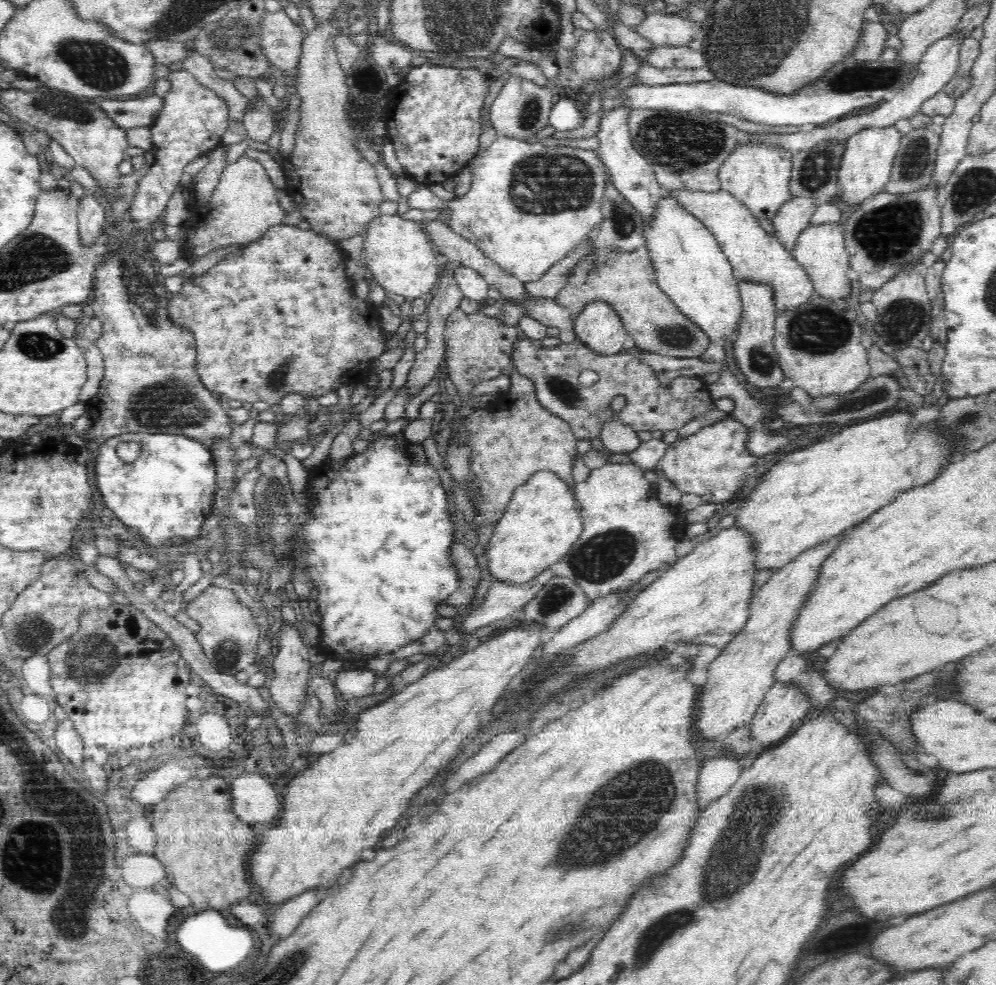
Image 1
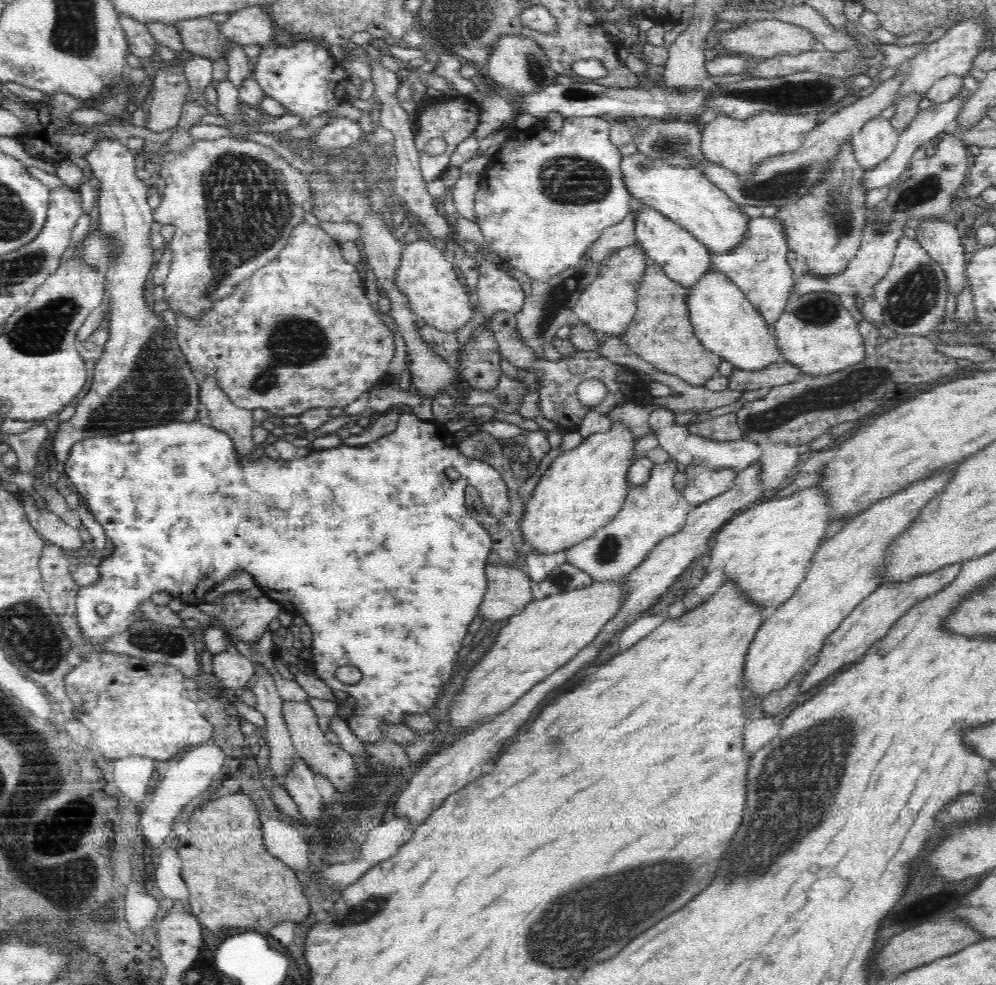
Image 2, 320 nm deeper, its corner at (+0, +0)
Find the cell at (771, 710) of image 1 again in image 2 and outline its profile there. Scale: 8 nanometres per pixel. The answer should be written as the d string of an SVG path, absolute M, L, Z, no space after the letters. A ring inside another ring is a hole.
M962 563L948 565L934 573L926 573L924 576L914 578L914 580L900 582L900 585L887 585L876 589L871 596L860 602L850 612L850 615L840 622L840 626L824 640L824 647L820 650L818 664L808 670L808 676L804 676L802 690L810 690L812 686L816 686L819 682L834 675L842 666L854 663L859 657L863 657L865 652L870 650L876 641L883 639L892 625L904 614L907 614L914 605L918 605L924 599L939 593L953 580L956 580L961 566Z

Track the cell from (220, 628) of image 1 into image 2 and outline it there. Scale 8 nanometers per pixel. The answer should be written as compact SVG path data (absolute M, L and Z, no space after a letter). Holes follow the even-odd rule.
M225 632L231 647L224 653L212 656L213 676L218 678L224 688L244 690L248 680L254 676L254 664L238 653L231 642L231 636Z

